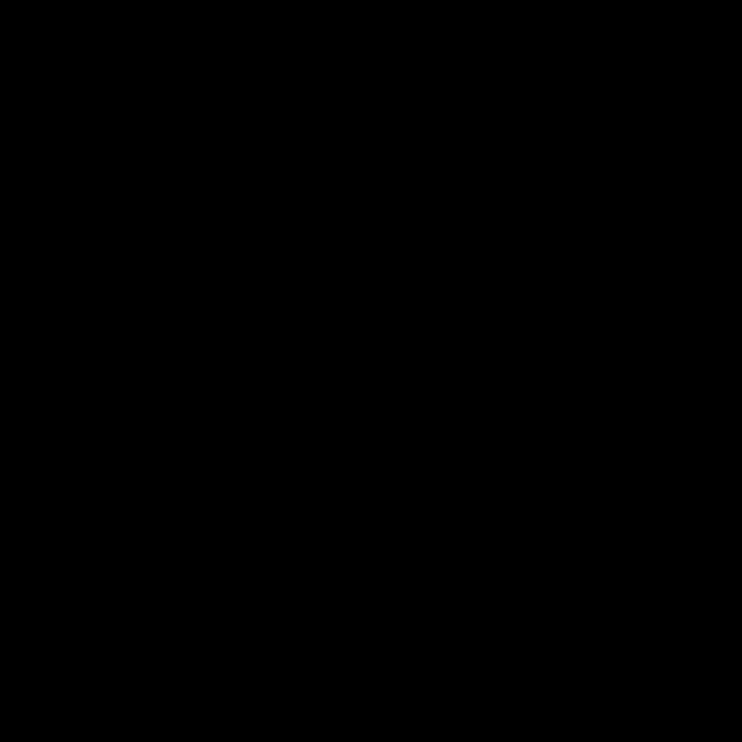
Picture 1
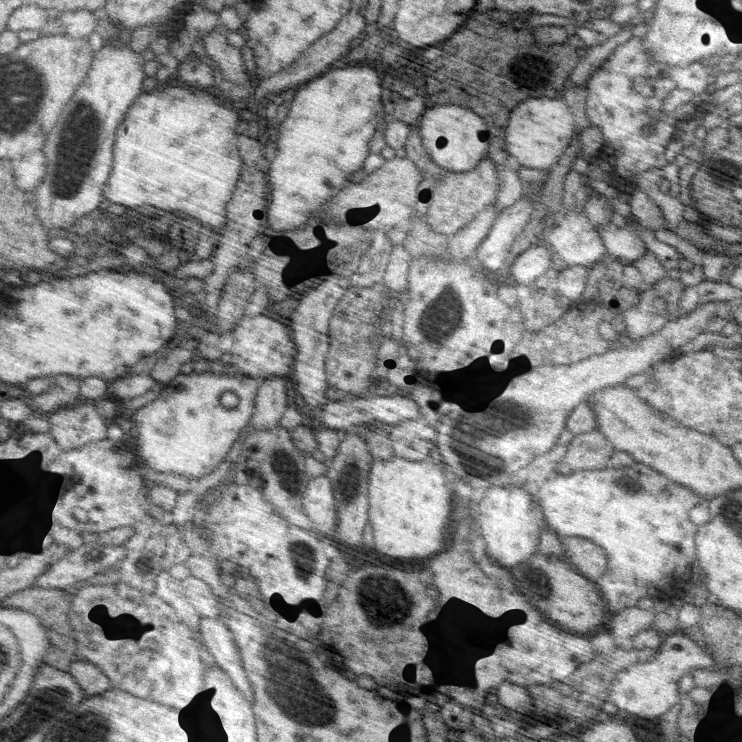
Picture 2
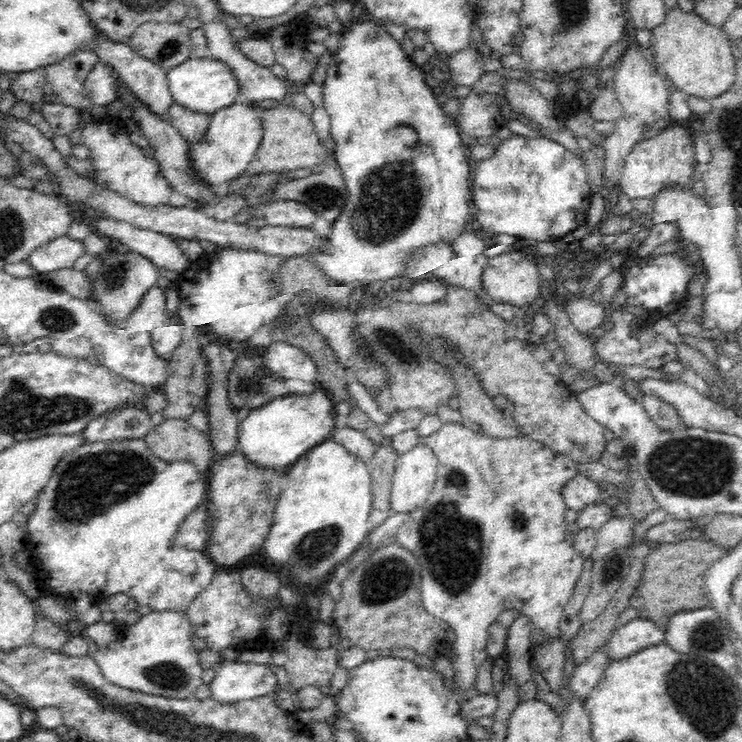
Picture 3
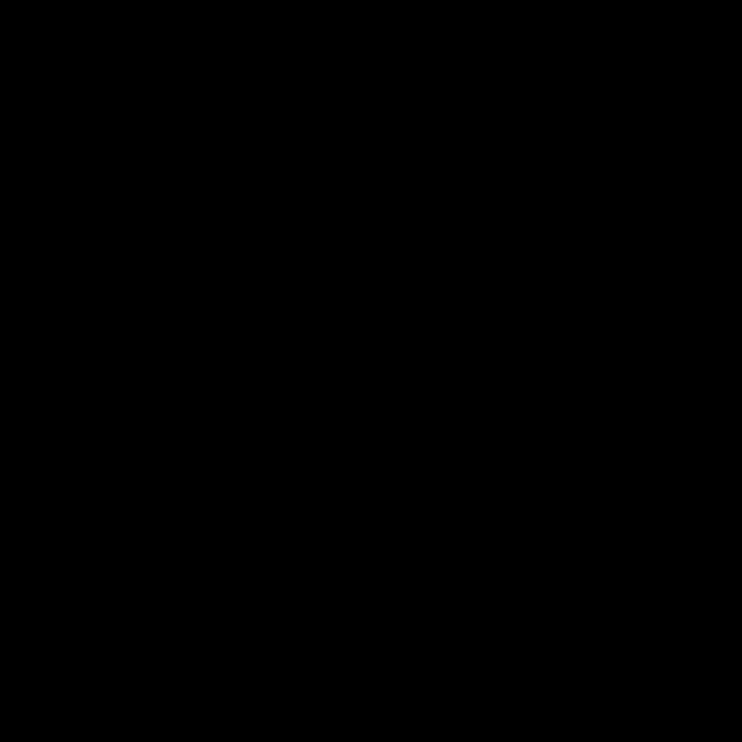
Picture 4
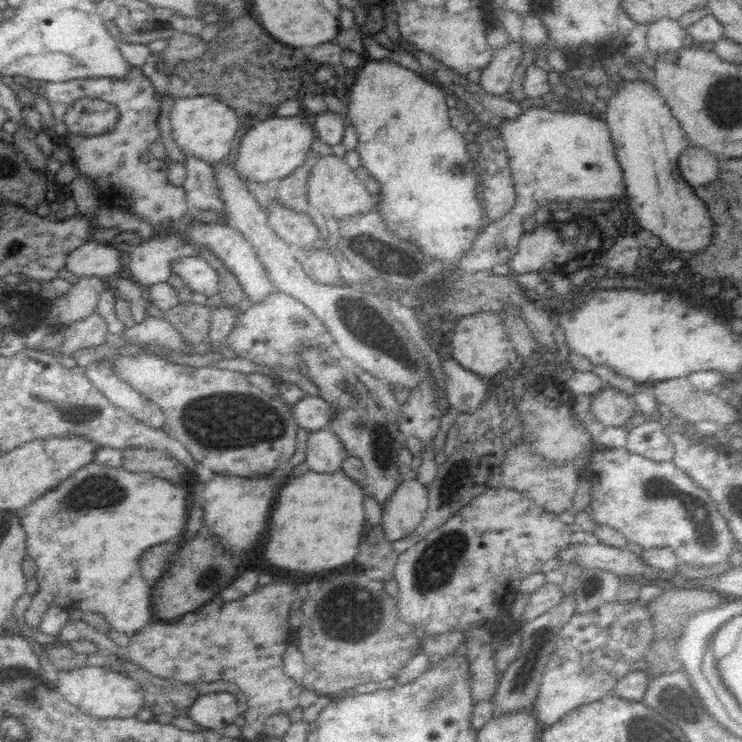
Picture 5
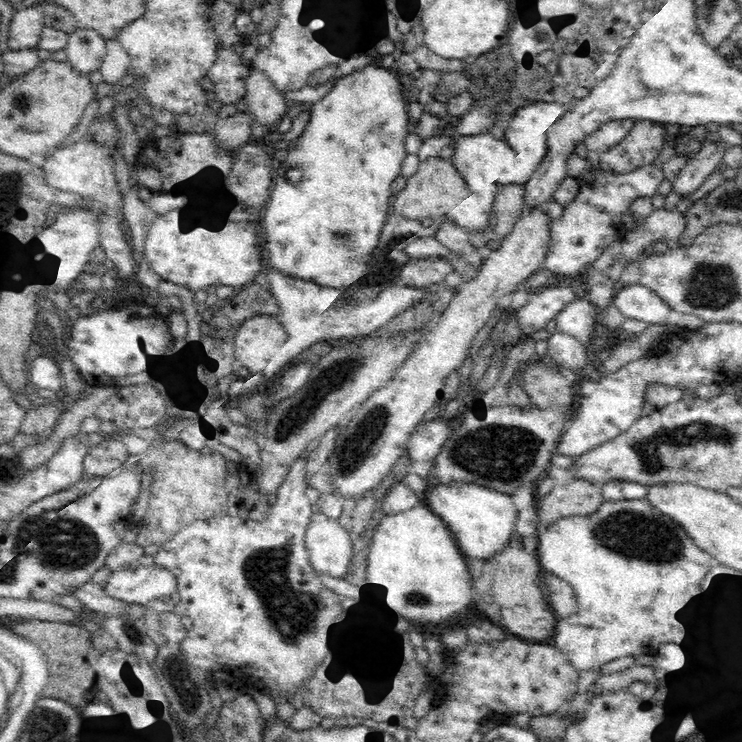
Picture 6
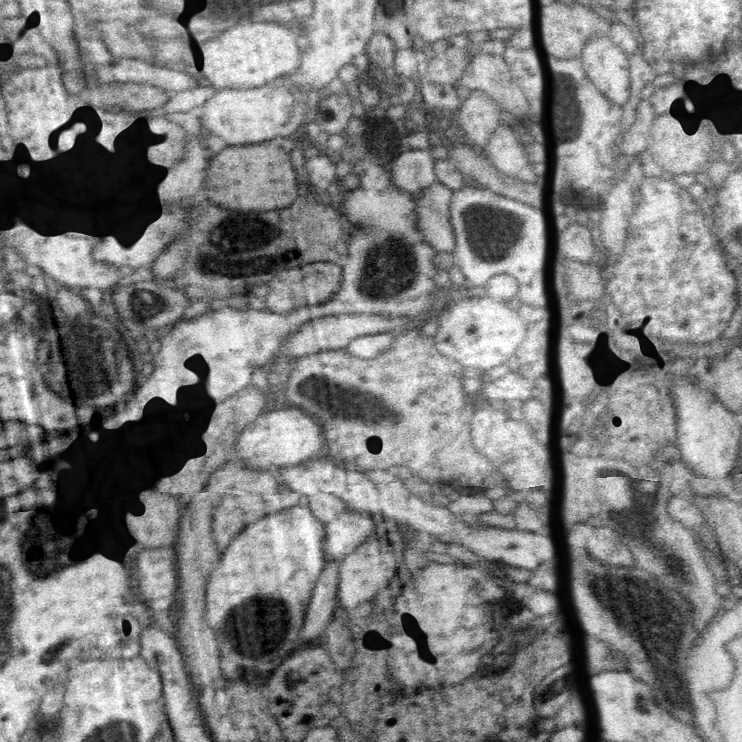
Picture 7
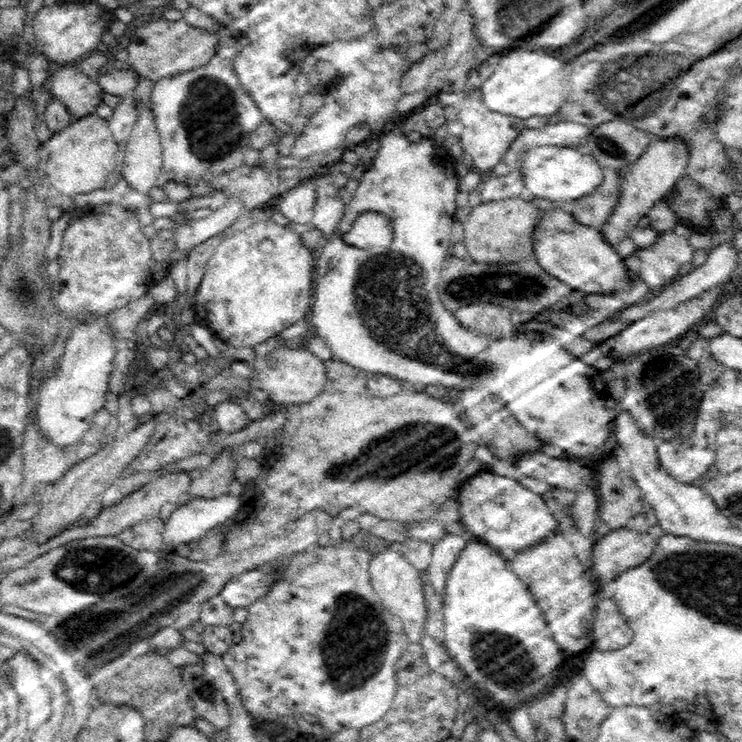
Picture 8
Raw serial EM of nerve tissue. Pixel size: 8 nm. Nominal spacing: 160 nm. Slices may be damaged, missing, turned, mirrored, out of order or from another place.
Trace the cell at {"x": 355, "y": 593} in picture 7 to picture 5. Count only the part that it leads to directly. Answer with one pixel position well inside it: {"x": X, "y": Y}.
{"x": 403, "y": 511}

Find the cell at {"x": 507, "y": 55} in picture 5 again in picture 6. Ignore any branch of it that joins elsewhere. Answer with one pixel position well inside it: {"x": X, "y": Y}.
{"x": 267, "y": 106}

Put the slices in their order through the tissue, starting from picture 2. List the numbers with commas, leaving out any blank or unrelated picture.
2, 5, 6, 3, 8, 7

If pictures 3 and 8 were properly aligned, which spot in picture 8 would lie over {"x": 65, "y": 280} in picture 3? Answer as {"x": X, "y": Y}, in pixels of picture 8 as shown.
{"x": 710, "y": 370}

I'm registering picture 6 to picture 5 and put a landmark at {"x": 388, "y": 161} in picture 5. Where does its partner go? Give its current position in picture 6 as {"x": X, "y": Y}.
{"x": 361, "y": 166}

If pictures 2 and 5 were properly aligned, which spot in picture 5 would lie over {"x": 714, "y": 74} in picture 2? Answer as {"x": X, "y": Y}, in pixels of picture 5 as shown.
{"x": 27, "y": 74}

